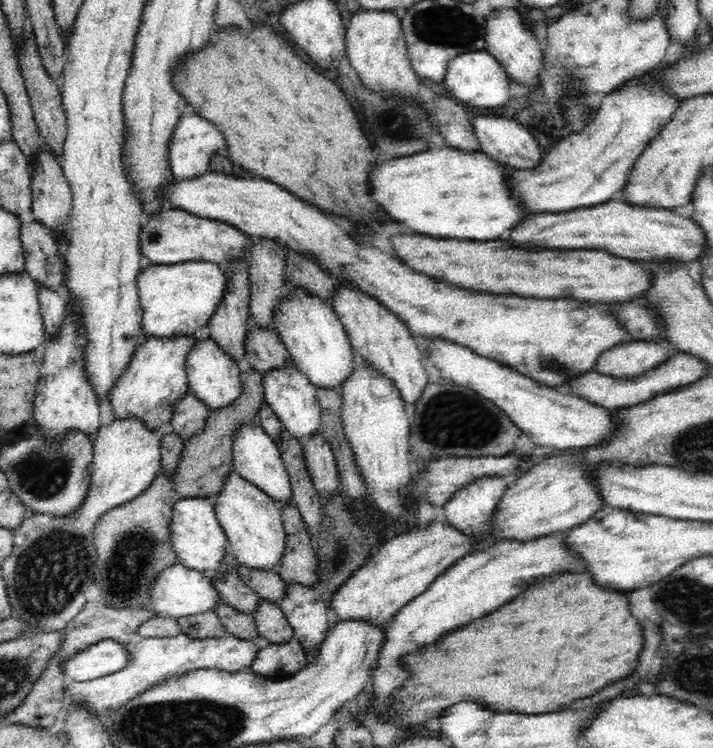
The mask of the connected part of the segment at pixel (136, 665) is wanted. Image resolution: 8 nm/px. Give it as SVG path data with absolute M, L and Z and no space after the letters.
M227 631L218 636L208 636L208 638L196 638L184 632L173 636L144 637L144 640L140 640L138 644L128 644L133 654L132 660L118 672L86 682L74 681L65 686L64 702L69 697L72 699L76 696L86 697L91 703L91 708L94 708L100 717L106 718L112 712L117 712L126 701L132 700L142 689L148 688L149 685L164 677L188 672L189 669L218 668L226 669L228 672L240 672L241 669L250 667L260 652L253 642L254 639L239 638Z

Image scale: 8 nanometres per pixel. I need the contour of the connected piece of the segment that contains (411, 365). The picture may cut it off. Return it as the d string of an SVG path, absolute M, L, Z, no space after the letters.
M348 286L338 288L338 294L334 298L334 310L338 312L338 318L346 329L353 350L359 352L366 361L370 361L384 376L392 378L392 383L399 389L400 396L414 408L417 398L428 385L428 374L420 359L422 354L418 351L416 340L407 324L374 296L363 292L359 287L358 290Z

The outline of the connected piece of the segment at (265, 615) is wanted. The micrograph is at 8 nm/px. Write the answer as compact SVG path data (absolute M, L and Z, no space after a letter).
M260 598L254 618L258 634L270 644L282 644L295 637L294 629L288 625L288 618L284 617L283 610L276 602Z

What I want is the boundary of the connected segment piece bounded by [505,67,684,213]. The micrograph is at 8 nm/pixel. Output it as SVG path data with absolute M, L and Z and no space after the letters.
M658 67L654 68L652 71L648 73L642 73L637 77L634 77L630 80L627 80L626 83L620 85L615 91L606 94L604 96L604 100L602 100L602 106L600 111L596 114L596 117L593 118L592 122L588 124L578 133L571 133L569 132L566 134L566 138L562 138L562 140L558 140L548 152L544 153L544 162L540 164L538 168L534 168L532 170L512 170L512 172L506 173L506 181L510 182L507 184L508 192L512 192L509 194L509 198L515 200L517 206L520 206L520 210L524 210L530 213L545 213L545 212L553 212L553 213L566 213L569 210L575 208L582 208L582 207L592 207L597 205L598 203L608 202L616 192L623 190L624 186L627 184L627 180L629 178L630 172L633 170L633 165L637 162L637 159L640 156L640 153L646 149L649 142L653 140L654 137L657 136L658 132L662 129L662 126L665 126L670 118L680 109L680 106L684 102L678 102L674 97L670 97L670 95L666 95L663 90L661 90L661 86L659 86L659 80L655 78L655 74L653 72Z

